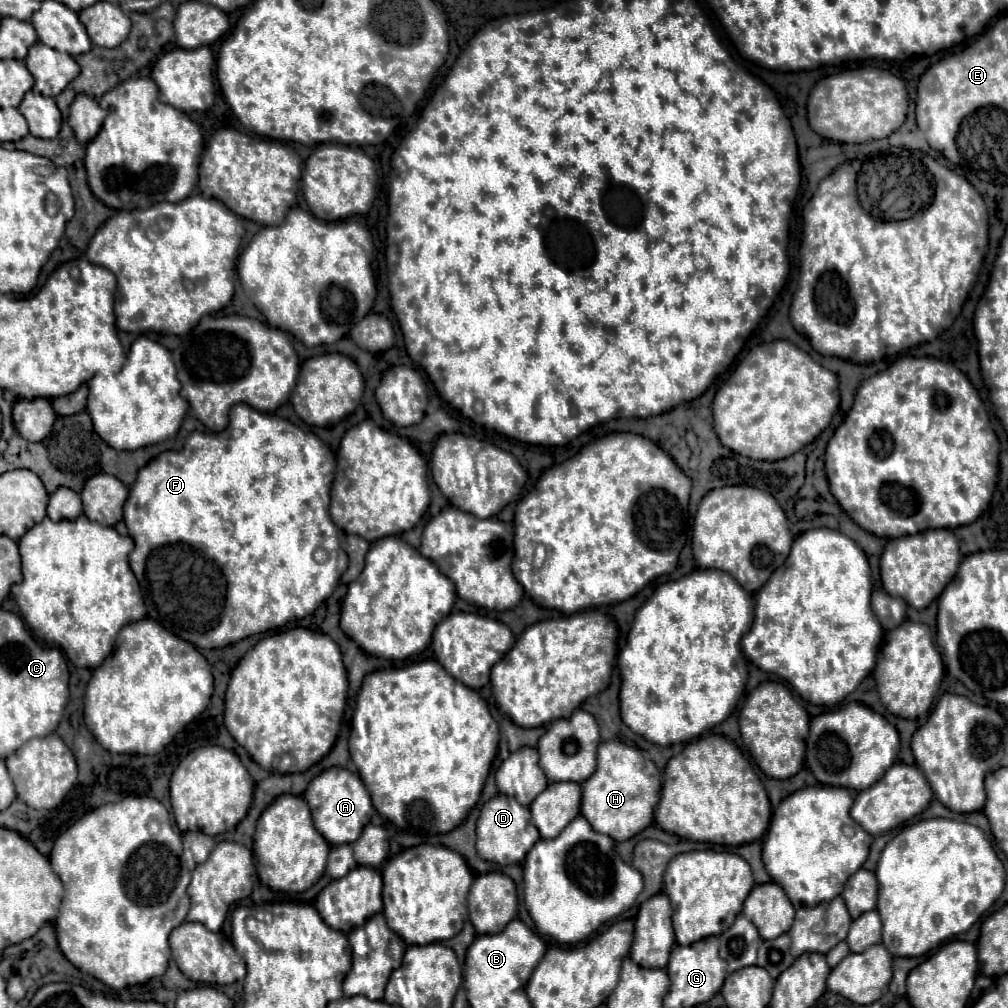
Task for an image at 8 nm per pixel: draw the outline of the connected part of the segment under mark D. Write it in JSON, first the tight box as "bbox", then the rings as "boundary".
{"bbox":[476,795,540,865],"boundary":[[[496,795],[484,803],[476,823],[476,851],[482,859],[498,865],[522,863],[528,849],[540,839],[538,829],[530,823],[530,809],[522,807],[514,797]]]}

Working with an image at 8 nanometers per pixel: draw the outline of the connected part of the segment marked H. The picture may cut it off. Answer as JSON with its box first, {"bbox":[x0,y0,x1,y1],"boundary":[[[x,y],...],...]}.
{"bbox":[582,741,662,841],"boundary":[[[606,741],[598,747],[598,767],[594,775],[582,783],[582,815],[598,833],[612,837],[614,841],[626,841],[654,821],[660,789],[662,773],[654,761],[644,759],[640,751],[622,741]]]}

